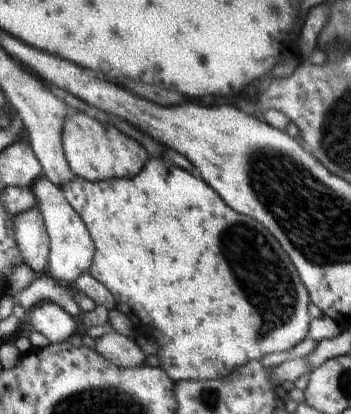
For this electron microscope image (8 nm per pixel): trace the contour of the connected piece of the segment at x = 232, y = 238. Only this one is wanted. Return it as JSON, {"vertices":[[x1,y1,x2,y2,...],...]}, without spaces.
{"vertices":[[151,157,147,161,147,165,143,167,143,171,139,175,135,175,133,179,110,179,101,181,101,183,91,183,76,175,73,181,65,183,60,188,65,199,69,201,69,205,84,221,95,245,95,255,88,273,111,291,111,295,115,297,114,307,117,307,121,313,125,313,137,329,145,331,151,339,155,339,159,343,157,357,159,357,161,369,173,381,221,379,245,363,261,360,261,357,265,357,269,353,288,351,308,337,310,297,307,289,303,287,291,259,287,257,287,253,281,249,281,245,275,241,275,237,261,223,257,223,251,217,235,213,231,207,227,207,227,204,223,203,223,199,205,181,195,179,191,173,183,171,181,167,171,165,171,161]]}

